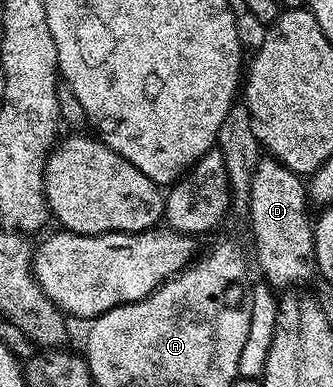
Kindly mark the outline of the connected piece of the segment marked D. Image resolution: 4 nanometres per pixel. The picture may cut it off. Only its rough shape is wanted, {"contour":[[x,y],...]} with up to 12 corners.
{"contour":[[259,158],[248,212],[261,278],[316,275],[308,183]]}

